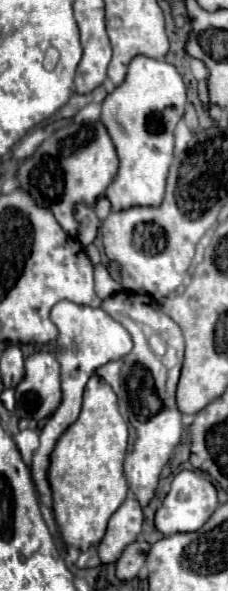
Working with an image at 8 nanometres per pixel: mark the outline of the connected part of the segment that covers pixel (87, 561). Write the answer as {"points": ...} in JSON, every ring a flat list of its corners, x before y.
{"points":[[91,546,87,552,83,552,81,556,79,556,79,560,77,560,77,566,79,568,95,568,95,566,99,566,101,564,101,560,99,560,99,556,97,556,97,548,95,546]]}

